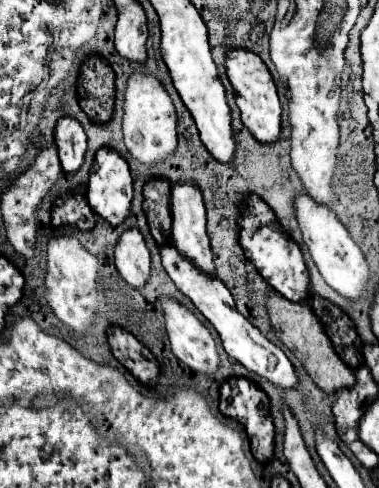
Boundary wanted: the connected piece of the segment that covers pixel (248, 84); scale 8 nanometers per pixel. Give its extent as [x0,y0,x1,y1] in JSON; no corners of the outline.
[227,50,281,144]

